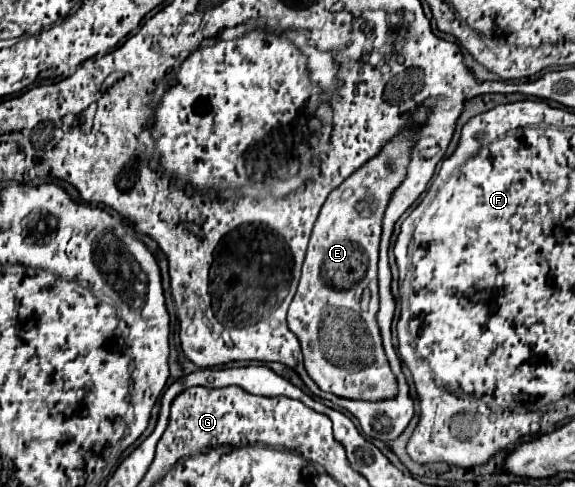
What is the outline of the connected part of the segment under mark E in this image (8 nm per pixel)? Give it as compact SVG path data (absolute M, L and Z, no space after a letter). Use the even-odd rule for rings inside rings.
M418 107L412 113L412 123L408 129L402 129L370 163L364 163L354 175L350 175L340 187L336 187L312 229L308 253L302 265L301 277L296 295L288 309L288 327L300 341L304 367L314 383L336 397L346 399L362 399L362 401L378 401L378 399L394 399L398 395L398 383L394 373L390 371L386 353L382 349L382 337L376 323L378 313L378 243L382 235L382 215L386 211L386 203L390 203L390 195L396 191L398 183L406 179L406 165L410 161L410 151L418 143L418 131L426 123L430 115L428 107Z

